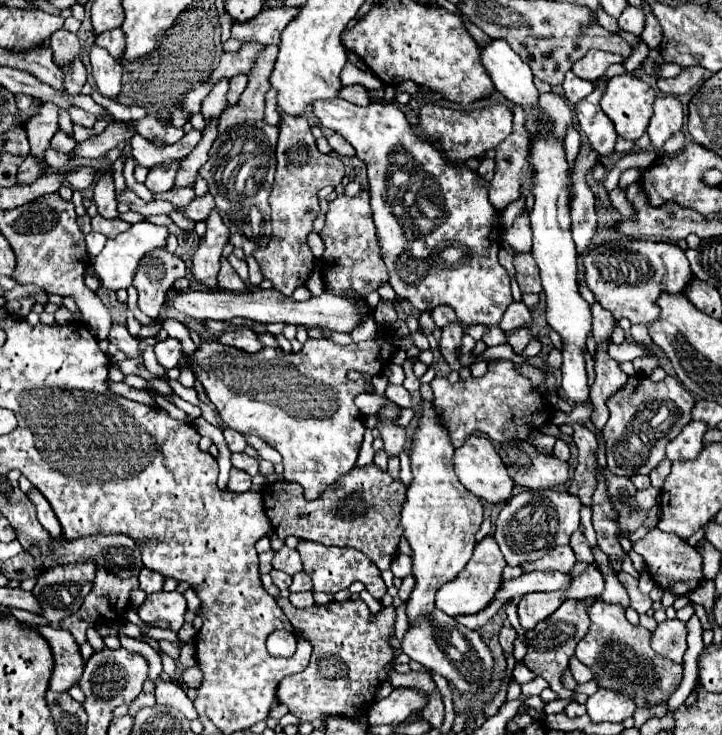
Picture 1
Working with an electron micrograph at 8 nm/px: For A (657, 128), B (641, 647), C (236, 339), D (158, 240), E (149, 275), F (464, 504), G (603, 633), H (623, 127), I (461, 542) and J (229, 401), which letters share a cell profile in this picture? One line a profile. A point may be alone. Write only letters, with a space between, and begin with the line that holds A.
A
B G
C
D
E
F I
H
J

